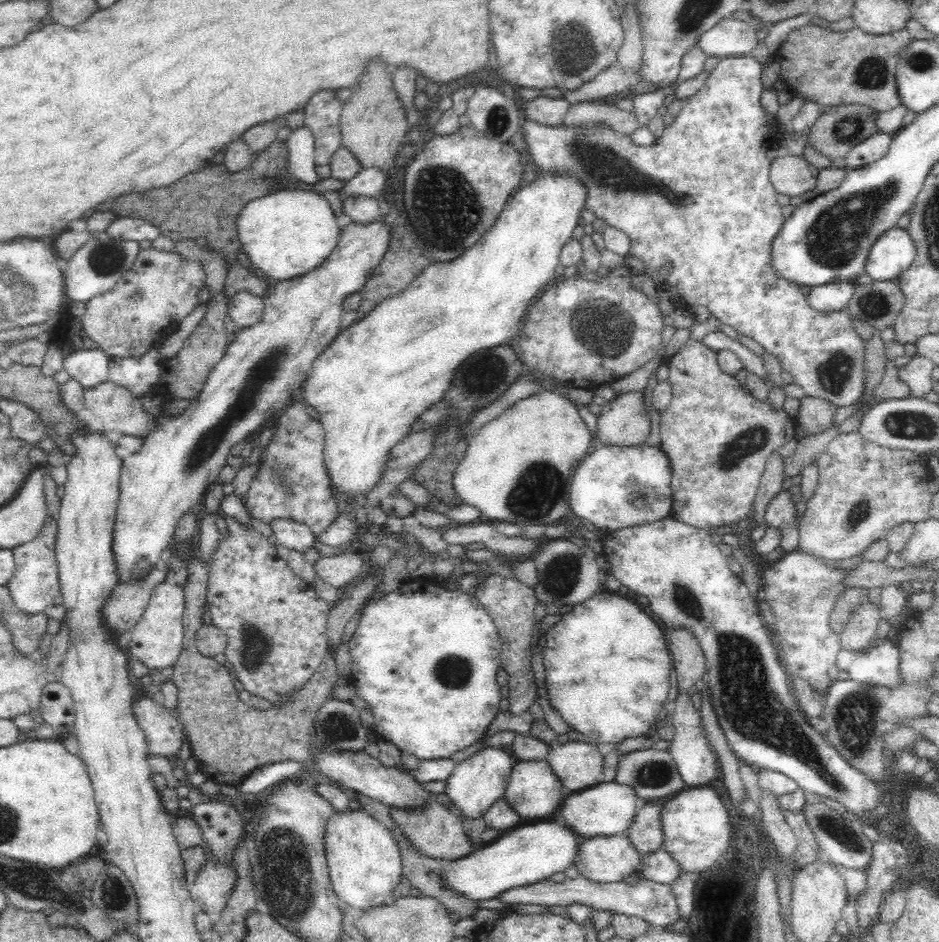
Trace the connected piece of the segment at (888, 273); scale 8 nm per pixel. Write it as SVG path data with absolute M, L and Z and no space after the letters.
M894 227L878 237L868 255L865 271L874 281L896 280L913 262L917 250L906 229Z

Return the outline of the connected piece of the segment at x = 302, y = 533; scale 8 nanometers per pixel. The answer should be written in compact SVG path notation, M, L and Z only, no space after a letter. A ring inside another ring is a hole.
M276 518L270 524L272 537L280 545L304 553L312 547L315 537L308 526L293 522L290 519Z

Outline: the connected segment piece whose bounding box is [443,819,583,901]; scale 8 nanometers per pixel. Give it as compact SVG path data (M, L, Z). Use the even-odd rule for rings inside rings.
M553 819L522 824L462 858L444 861L444 879L450 889L472 901L494 899L506 890L549 880L556 872L575 866L582 840L569 826Z

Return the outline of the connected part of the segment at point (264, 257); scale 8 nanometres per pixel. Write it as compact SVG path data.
M280 190L251 200L236 218L236 236L255 270L276 281L309 273L330 256L341 235L330 204L304 190Z

